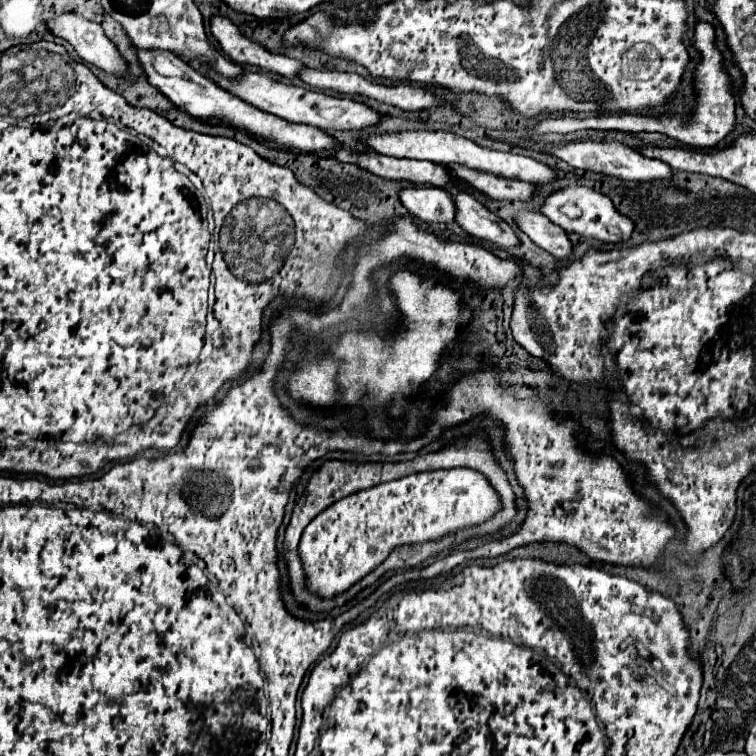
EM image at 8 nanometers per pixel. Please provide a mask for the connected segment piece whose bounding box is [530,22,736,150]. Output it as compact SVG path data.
M698 22L694 36L692 36L692 44L702 52L702 62L696 68L696 108L694 108L694 118L692 120L678 120L678 118L644 118L644 116L590 116L584 120L578 118L544 118L540 120L530 134L546 134L546 132L574 132L580 128L600 128L600 130L624 130L624 132L660 132L666 136L672 136L676 140L680 140L686 146L694 146L694 148L714 148L718 146L736 126L736 98L732 94L734 84L730 74L724 68L724 56L722 50L716 44L716 30L712 24L708 22Z

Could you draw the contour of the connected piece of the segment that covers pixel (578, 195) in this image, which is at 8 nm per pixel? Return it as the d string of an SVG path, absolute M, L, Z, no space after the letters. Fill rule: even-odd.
M568 186L568 188L558 190L550 198L546 198L546 202L542 206L542 214L548 216L554 224L562 226L566 232L576 232L580 236L596 238L596 240L606 242L606 244L618 244L622 240L630 240L634 234L634 228L636 228L628 216L624 216L616 210L616 206L612 204L612 200L608 196L594 192L586 186ZM572 208L580 210L578 218L570 218Z

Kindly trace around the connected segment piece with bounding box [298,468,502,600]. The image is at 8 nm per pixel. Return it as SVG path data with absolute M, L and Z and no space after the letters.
M470 468L428 470L356 492L326 508L304 530L298 556L306 590L330 600L376 570L392 550L406 544L434 542L468 526L492 520L502 510L502 498L488 478Z

